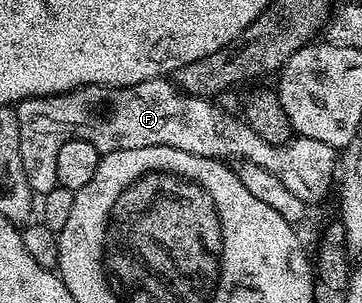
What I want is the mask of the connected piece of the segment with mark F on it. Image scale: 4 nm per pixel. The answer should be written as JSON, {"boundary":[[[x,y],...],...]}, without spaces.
{"boundary":[[[166,78],[145,80],[127,88],[84,84],[81,88],[55,96],[19,100],[16,111],[16,150],[24,162],[28,186],[38,198],[58,187],[56,154],[60,154],[60,146],[69,140],[92,142],[92,146],[103,154],[113,154],[116,150],[172,146],[191,156],[211,156],[213,160],[225,161],[230,158],[226,156],[239,156],[239,161],[260,166],[280,178],[280,182],[308,206],[324,199],[333,184],[335,187],[336,169],[340,164],[336,149],[324,142],[316,142],[316,138],[298,136],[289,142],[269,144],[260,138],[256,130],[252,130],[245,119],[237,120],[213,99],[189,96]]]}

